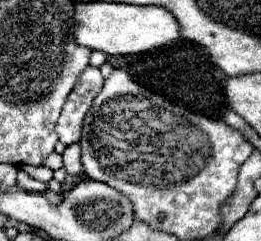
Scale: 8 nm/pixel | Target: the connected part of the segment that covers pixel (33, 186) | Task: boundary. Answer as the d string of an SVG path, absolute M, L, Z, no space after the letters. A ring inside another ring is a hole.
M19 169L19 175L17 175L17 185L23 189L23 191L27 191L27 193L43 193L45 189L47 189L47 183L41 183L41 181L35 181L35 179L31 179L25 171L21 171Z

